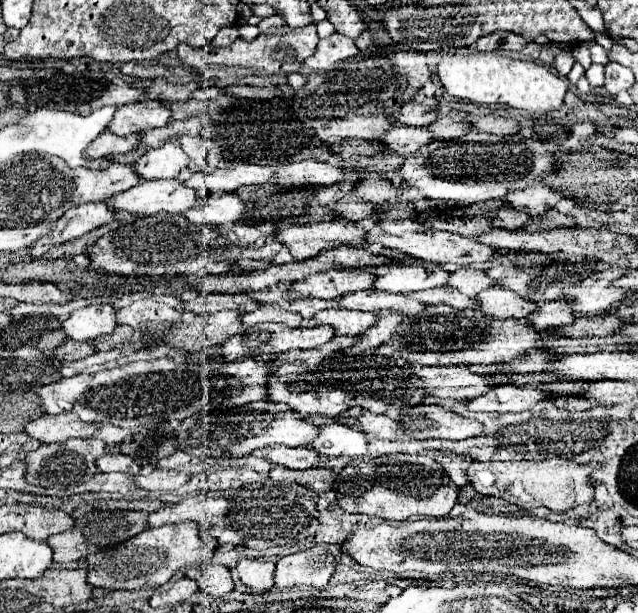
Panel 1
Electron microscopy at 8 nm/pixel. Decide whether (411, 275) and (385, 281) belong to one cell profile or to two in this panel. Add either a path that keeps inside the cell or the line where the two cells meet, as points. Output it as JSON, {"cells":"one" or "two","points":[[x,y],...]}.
{"cells":"one","points":[[398,279]]}

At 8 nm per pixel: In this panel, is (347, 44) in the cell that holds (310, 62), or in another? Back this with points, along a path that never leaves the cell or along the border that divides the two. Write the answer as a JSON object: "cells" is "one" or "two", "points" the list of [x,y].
{"cells":"one","points":[[329,61]]}

